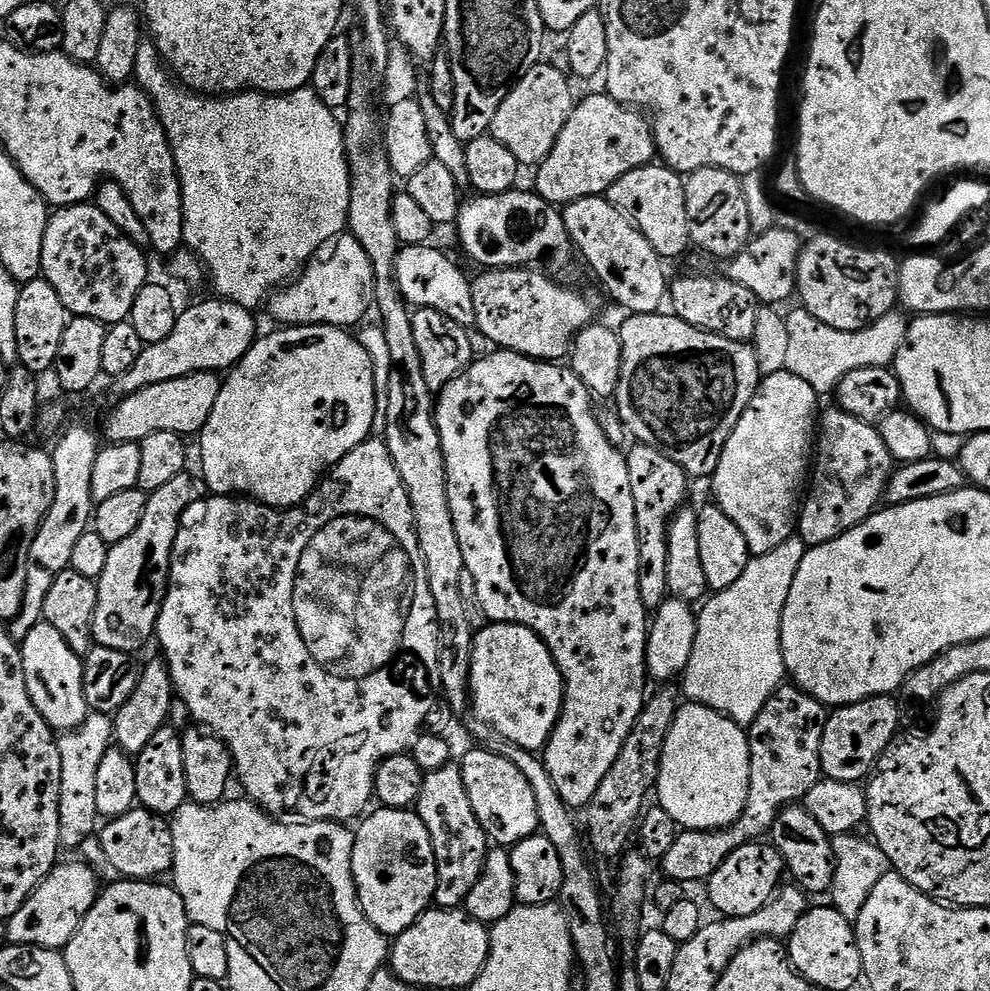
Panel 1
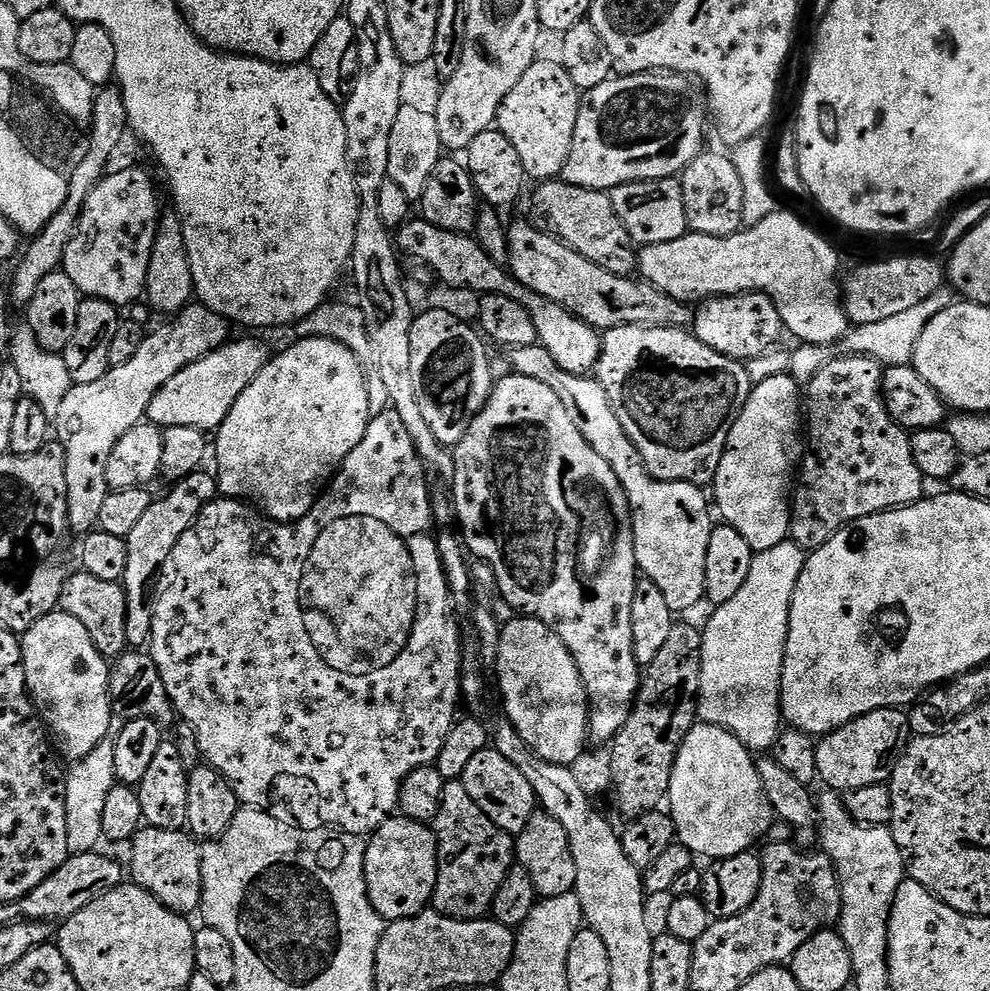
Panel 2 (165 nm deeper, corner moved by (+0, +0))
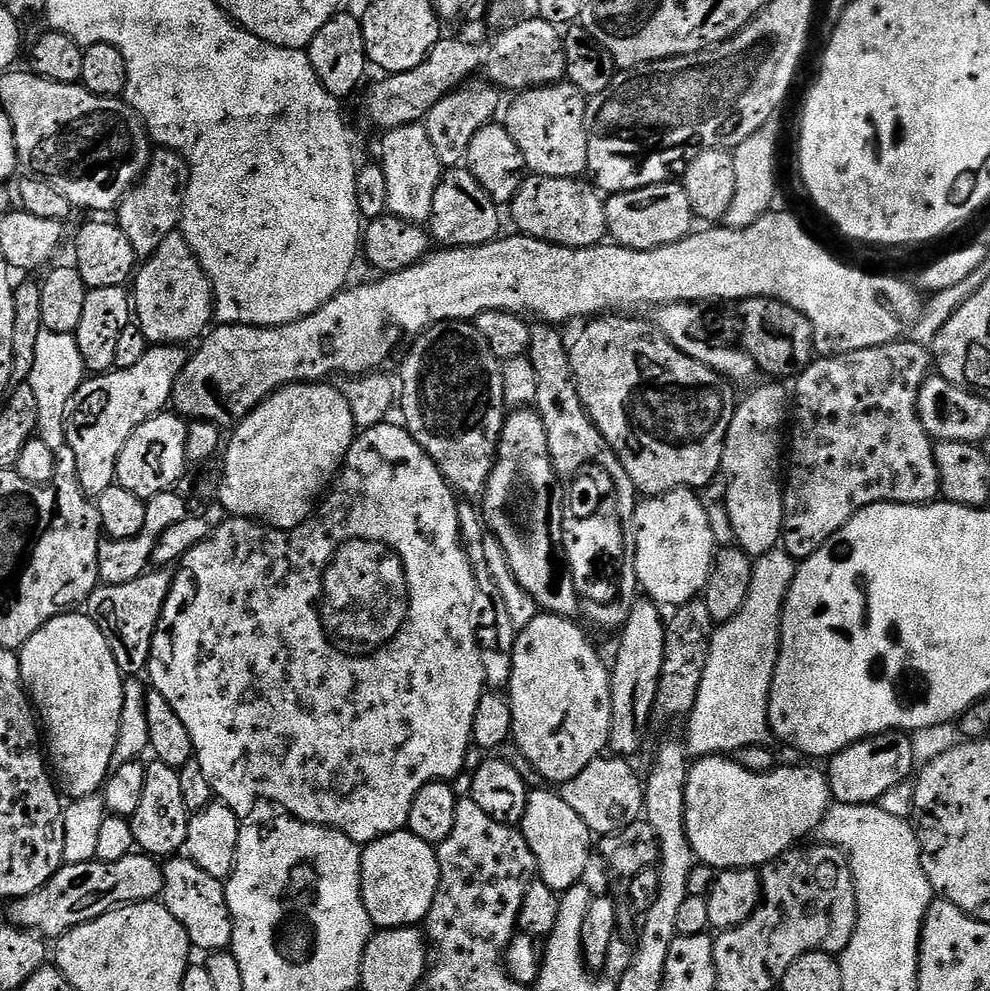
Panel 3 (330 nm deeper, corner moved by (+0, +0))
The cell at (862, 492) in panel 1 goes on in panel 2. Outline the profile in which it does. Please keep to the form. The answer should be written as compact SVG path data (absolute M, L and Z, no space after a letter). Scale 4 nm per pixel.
M840 354L822 366L806 385L806 451L798 465L798 479L795 481L794 491L790 496L792 505L790 539L793 544L803 548L805 553L821 548L823 544L830 542L830 538L834 538L834 534L838 534L838 530L842 530L858 518L866 518L870 514L878 514L879 512L889 512L891 508L904 508L907 504L916 504L919 500L925 499L924 484L926 485L926 477L918 470L918 462L914 462L912 440L909 433L901 428L898 422L894 422L894 418L890 418L890 414L886 410L884 397L880 391L883 381L884 368L879 361L872 360L868 356Z

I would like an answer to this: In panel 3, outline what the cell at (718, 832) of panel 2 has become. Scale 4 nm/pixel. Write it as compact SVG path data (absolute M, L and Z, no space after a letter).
M724 754L701 756L689 767L686 782L686 832L692 855L699 863L717 870L755 868L776 860L788 849L797 847L803 836L819 829L833 803L828 777L812 768L776 768L753 770L737 764Z

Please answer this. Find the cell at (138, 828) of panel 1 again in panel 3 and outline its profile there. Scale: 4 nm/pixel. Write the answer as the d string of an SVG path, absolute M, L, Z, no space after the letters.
M176 854L165 859L162 867L162 903L186 930L189 945L193 949L201 948L204 954L227 949L232 942L232 915L228 909L222 881L206 874L202 866L198 866L184 854Z

